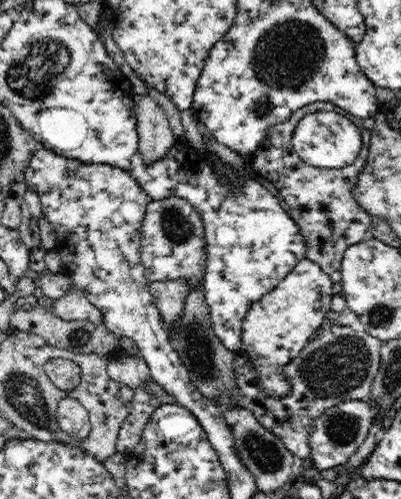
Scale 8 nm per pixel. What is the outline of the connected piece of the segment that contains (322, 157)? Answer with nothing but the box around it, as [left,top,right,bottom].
[291,109,363,169]

